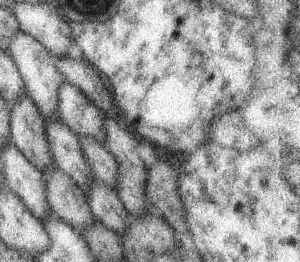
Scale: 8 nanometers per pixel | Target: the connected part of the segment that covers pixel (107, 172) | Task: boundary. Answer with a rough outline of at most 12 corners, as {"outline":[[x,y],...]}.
{"outline":[[78,135],[96,180],[116,189],[119,164],[96,138]]}

